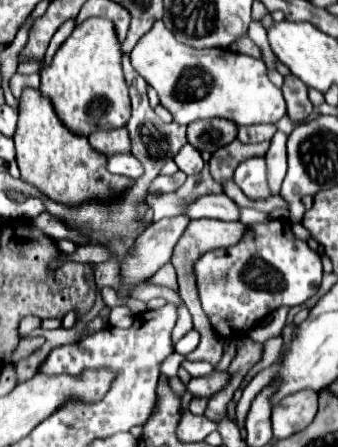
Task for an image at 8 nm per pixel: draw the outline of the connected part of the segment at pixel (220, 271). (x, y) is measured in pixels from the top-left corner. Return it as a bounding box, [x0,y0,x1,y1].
[194,219,322,337]

